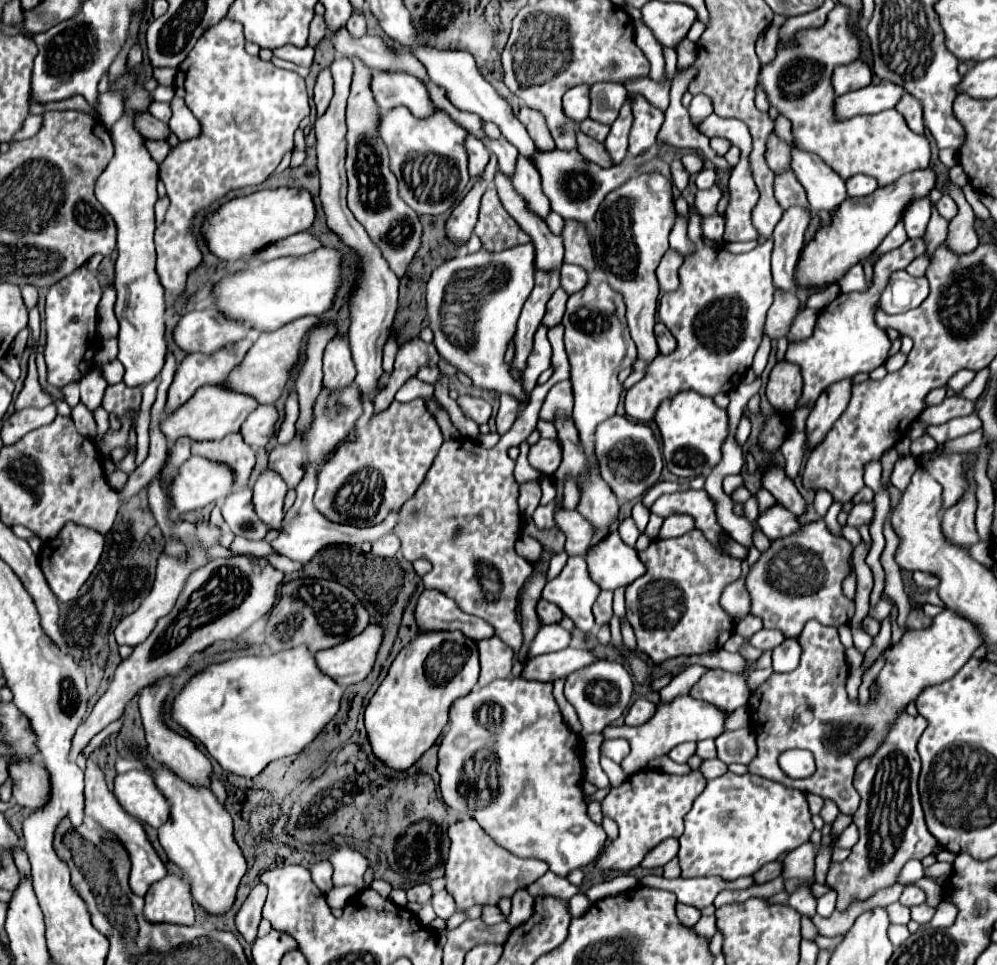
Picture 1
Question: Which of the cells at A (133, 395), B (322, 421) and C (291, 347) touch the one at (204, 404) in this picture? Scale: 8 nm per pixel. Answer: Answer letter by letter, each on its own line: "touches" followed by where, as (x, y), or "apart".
A: apart
B: apart
C: touches (239, 392)

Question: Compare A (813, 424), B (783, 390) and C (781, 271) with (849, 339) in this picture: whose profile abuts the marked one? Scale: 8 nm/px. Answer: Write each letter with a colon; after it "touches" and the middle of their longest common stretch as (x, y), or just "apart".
A: touches (830, 385)
B: touches (801, 377)
C: apart

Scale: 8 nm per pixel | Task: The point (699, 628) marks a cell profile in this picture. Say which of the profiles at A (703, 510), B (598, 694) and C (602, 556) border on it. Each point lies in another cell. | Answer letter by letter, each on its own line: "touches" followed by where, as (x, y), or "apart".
A: touches (710, 542)
B: apart
C: touches (643, 574)

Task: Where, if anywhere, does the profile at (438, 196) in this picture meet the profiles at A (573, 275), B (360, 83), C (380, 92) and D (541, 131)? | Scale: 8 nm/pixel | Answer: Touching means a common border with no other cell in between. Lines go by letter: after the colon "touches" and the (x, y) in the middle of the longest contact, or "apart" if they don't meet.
A: apart
B: touches (390, 169)
C: touches (410, 111)
D: apart

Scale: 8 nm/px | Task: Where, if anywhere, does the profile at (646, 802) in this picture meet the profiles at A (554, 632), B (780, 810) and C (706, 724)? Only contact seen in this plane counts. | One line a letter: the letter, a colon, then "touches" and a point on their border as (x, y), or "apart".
A: apart
B: touches (690, 809)
C: touches (628, 777)

